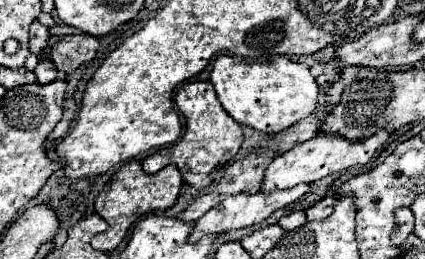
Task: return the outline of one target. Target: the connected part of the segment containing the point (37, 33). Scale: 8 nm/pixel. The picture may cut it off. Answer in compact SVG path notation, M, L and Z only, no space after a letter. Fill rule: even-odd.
M34 20L30 24L30 52L34 52L40 58L40 52L46 46L46 40L48 40L48 28L38 20Z

